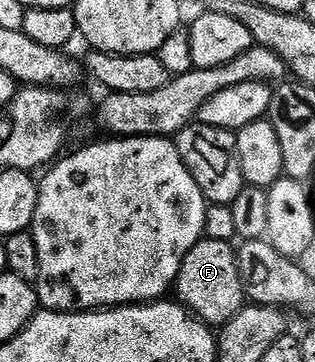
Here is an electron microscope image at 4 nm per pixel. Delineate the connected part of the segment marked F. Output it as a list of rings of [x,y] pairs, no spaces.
[[[205,237],[186,256],[174,287],[175,293],[180,293],[179,301],[201,322],[207,322],[213,328],[227,326],[246,305],[246,278],[244,274],[240,275],[242,262],[237,251],[232,251],[232,245],[231,241],[222,238]]]

